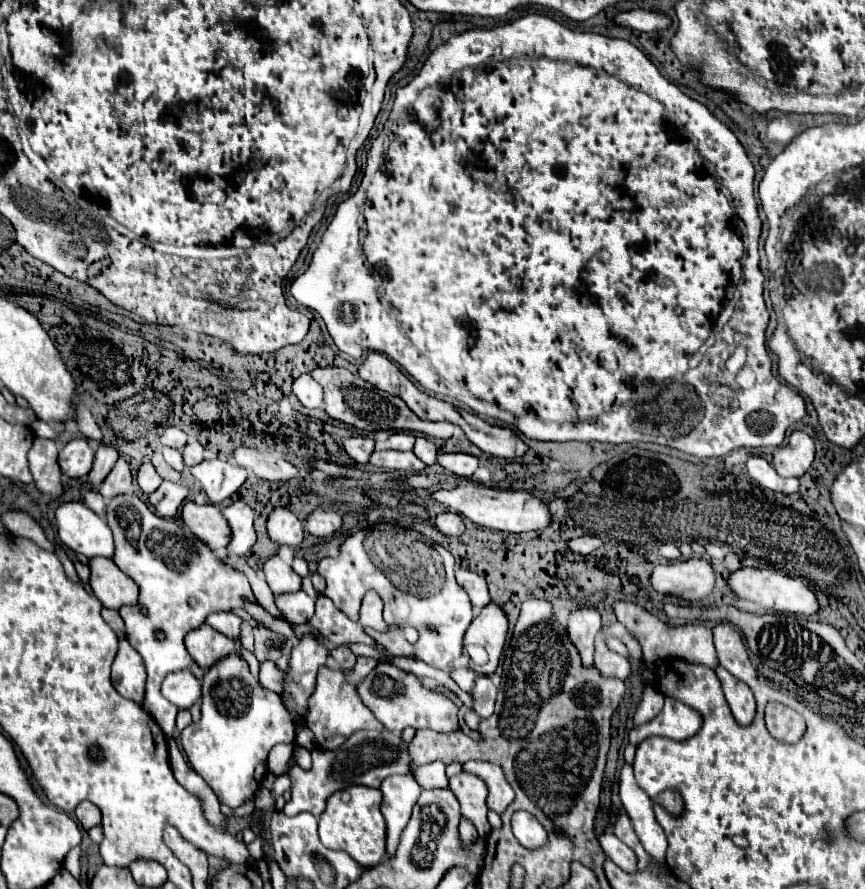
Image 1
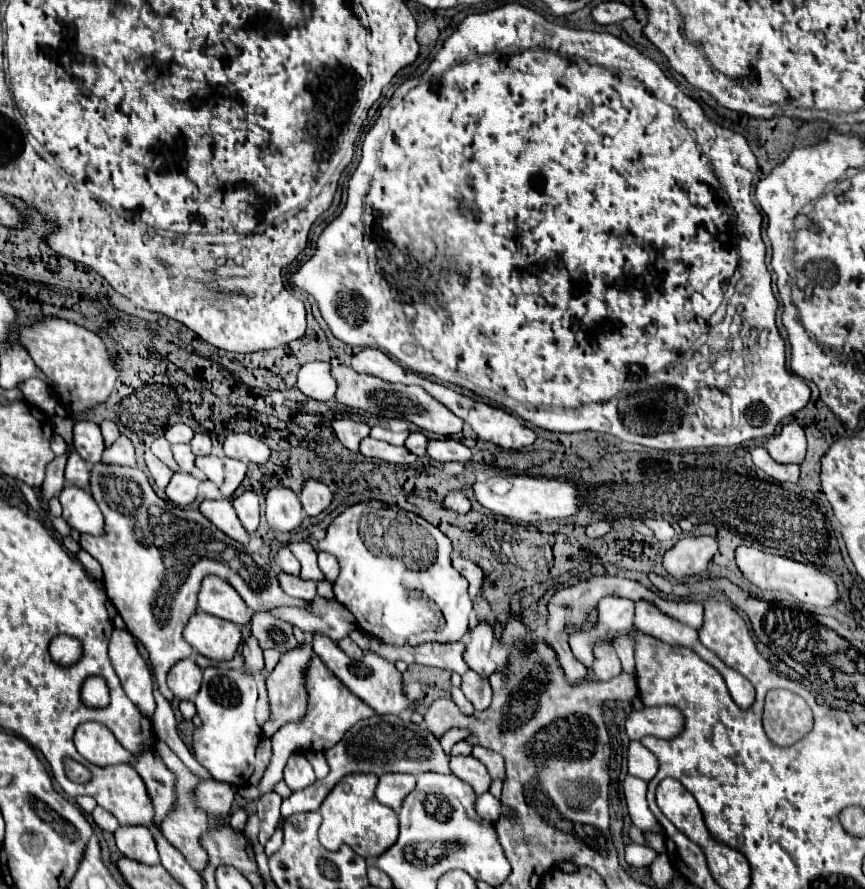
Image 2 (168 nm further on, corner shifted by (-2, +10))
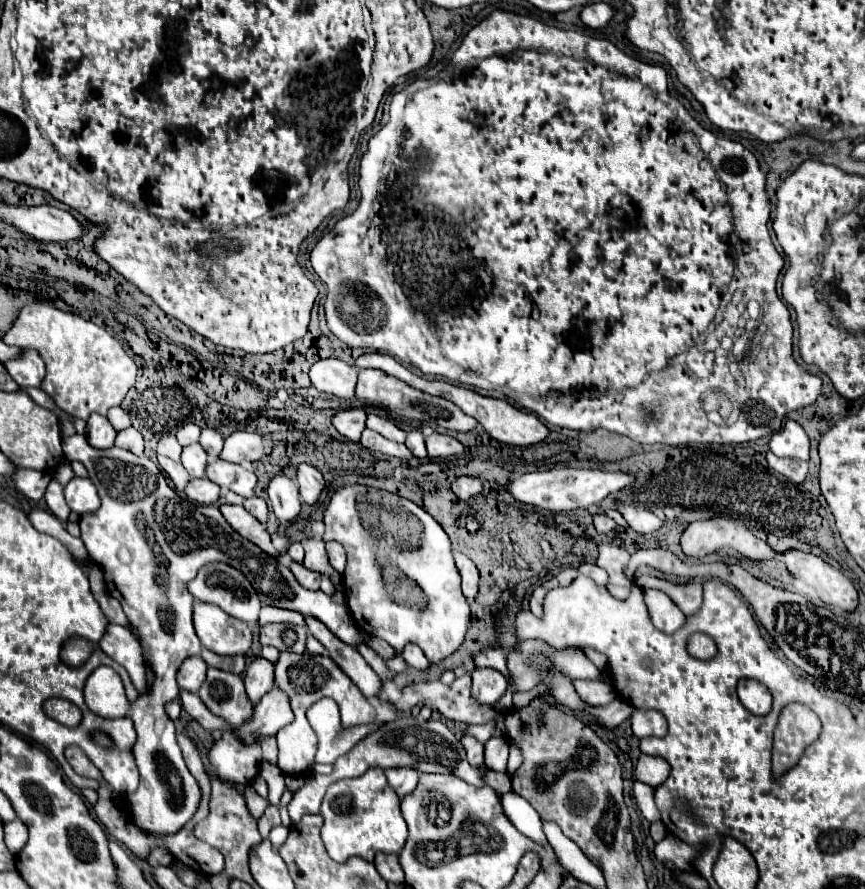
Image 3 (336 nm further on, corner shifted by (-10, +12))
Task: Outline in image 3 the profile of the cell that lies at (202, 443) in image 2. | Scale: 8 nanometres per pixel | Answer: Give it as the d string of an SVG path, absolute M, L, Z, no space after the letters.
M203 429L199 443L205 447L205 451L209 453L211 459L217 459L219 453L221 453L221 449L223 449L223 437L215 429Z

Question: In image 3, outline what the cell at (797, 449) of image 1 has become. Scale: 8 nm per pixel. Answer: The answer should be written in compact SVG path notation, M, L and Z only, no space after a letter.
M791 419L785 423L783 429L779 429L771 437L769 447L777 457L793 457L809 461L809 437L805 429Z

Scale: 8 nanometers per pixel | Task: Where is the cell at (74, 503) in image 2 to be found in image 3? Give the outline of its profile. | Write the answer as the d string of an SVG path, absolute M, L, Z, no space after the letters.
M73 477L65 487L65 499L67 499L67 505L71 507L71 511L75 511L77 515L93 513L101 507L97 489L91 483L91 479Z

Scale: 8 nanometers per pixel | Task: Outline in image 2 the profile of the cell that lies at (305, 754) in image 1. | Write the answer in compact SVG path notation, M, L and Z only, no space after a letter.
M309 751L306 753L306 757L311 763L317 779L323 779L328 775L330 769L323 752Z

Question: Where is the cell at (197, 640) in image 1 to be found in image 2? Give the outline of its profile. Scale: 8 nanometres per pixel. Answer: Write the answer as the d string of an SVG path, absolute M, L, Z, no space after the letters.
M197 611L185 625L183 637L201 655L213 661L231 661L243 641L241 629L235 623Z

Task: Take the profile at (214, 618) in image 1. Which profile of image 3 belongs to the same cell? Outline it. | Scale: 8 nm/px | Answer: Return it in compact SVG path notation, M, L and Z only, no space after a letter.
M225 563L205 565L199 571L199 575L189 583L189 593L203 603L211 603L211 605L221 607L227 615L241 619L245 623L257 623L257 619L259 619L259 597L257 597L255 589L245 579L245 575L231 565L225 565Z

